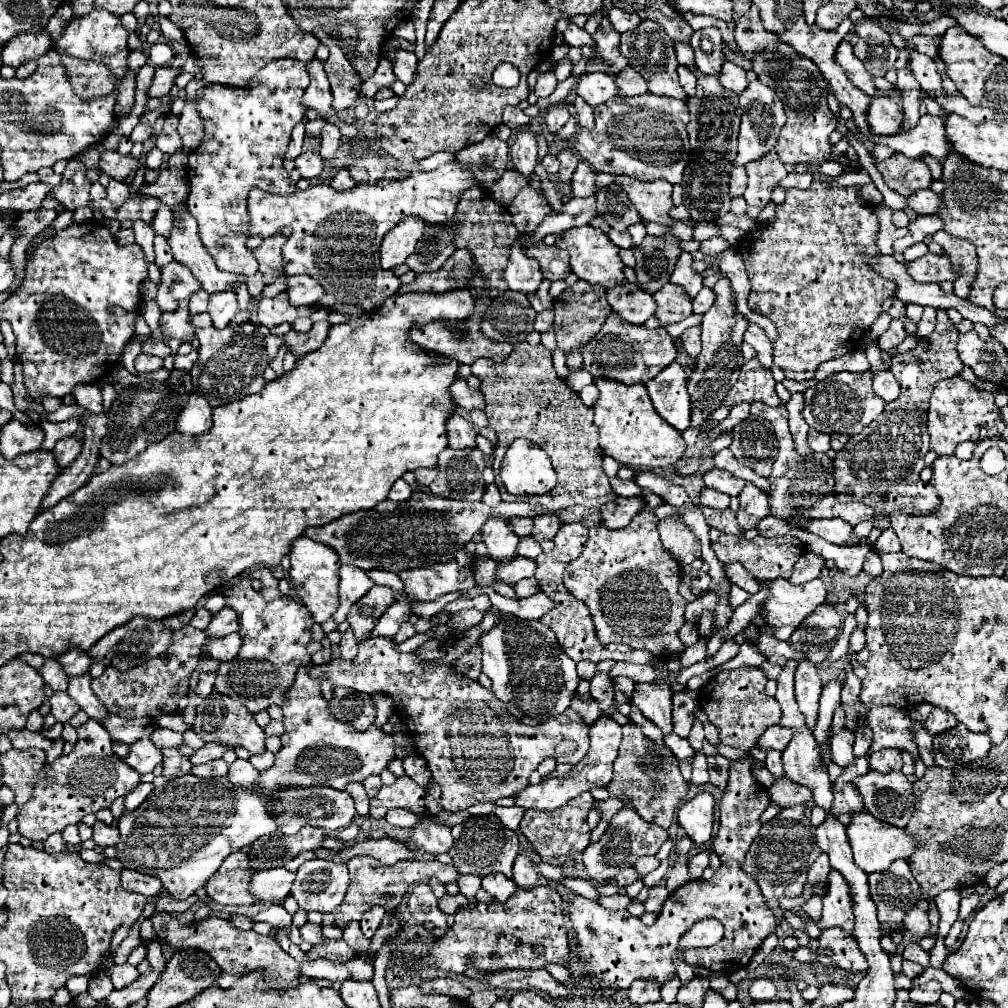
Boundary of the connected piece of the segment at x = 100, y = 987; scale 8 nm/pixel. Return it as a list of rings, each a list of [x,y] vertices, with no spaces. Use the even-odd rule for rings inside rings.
[[[105,973],[92,977],[89,982],[88,993],[93,999],[105,999],[114,990],[111,979]]]

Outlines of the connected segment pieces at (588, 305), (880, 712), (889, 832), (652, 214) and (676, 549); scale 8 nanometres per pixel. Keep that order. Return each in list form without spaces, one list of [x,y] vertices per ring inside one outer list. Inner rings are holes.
[[[580,279],[574,287],[568,287],[558,299],[554,299],[554,313],[556,313],[554,333],[556,333],[558,349],[568,355],[574,349],[582,349],[584,343],[588,343],[592,337],[598,335],[602,323],[612,313],[612,309],[606,301],[606,291],[602,287],[588,285],[586,281]]]
[[[872,707],[866,723],[873,732],[869,751],[874,753],[886,748],[908,751],[914,758],[920,756],[912,737],[912,719],[902,707]]]
[[[868,811],[854,813],[852,821],[846,825],[846,833],[850,847],[854,851],[854,863],[866,873],[884,871],[890,867],[890,863],[894,863],[894,859],[908,859],[914,851],[914,837],[910,837],[904,829],[892,827],[888,823],[880,823]]]
[[[626,175],[618,179],[620,187],[626,191],[636,211],[640,213],[642,221],[656,221],[664,225],[674,223],[674,219],[668,217],[668,211],[672,209],[672,185],[668,185],[668,181],[638,181]]]
[[[681,516],[660,520],[658,530],[662,545],[670,549],[672,557],[676,557],[682,567],[700,559],[700,541],[688,531]]]

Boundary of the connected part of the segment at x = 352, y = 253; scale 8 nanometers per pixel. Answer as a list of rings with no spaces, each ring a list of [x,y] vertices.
[[[452,161],[448,165],[442,165],[434,171],[422,173],[422,171],[412,171],[406,179],[398,181],[380,181],[376,185],[364,183],[358,185],[350,191],[336,191],[330,185],[316,185],[308,187],[306,191],[296,191],[292,195],[272,195],[260,189],[252,189],[248,197],[248,213],[250,213],[250,237],[260,235],[268,237],[274,235],[278,229],[284,225],[292,229],[292,236],[283,247],[284,273],[286,275],[310,275],[316,279],[320,285],[324,285],[324,297],[316,301],[318,307],[328,309],[330,313],[348,313],[352,311],[352,319],[358,319],[360,315],[370,315],[380,307],[388,297],[396,295],[400,289],[400,281],[392,271],[380,269],[380,241],[382,237],[404,217],[420,217],[424,223],[446,223],[454,217],[456,205],[458,205],[458,195],[476,185],[476,181],[470,177],[468,169]]]

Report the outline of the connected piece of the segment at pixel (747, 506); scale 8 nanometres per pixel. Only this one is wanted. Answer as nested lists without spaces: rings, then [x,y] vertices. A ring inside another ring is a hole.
[[[746,483],[742,493],[738,495],[740,501],[739,510],[736,513],[737,521],[744,531],[755,529],[756,523],[764,517],[768,517],[768,497],[760,489],[756,489],[752,483]]]

